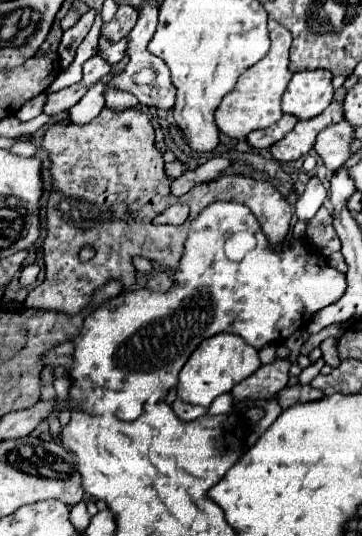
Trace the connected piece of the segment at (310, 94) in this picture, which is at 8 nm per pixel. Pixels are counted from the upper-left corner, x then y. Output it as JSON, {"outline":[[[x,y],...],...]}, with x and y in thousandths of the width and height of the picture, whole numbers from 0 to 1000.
{"outline":[[[829,132],[812,136],[785,177],[779,177],[779,211],[812,215],[818,222],[862,222],[884,215],[917,192],[917,140],[906,132]]]}

